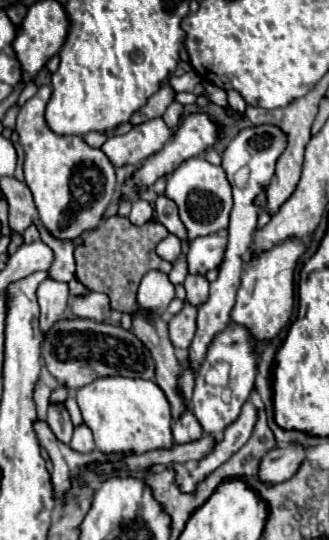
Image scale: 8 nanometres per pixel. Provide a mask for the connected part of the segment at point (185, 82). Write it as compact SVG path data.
M190 70L180 77L172 76L169 84L174 90L179 92L193 92L195 86L202 81L195 70Z

